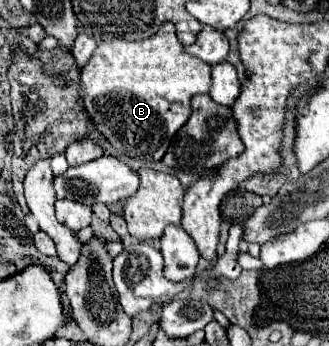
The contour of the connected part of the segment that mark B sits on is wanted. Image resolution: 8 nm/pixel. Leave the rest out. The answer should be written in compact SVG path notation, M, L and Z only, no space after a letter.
M166 22L152 38L140 42L98 42L90 62L80 68L80 82L84 92L84 108L92 118L98 132L120 152L130 158L140 158L146 162L160 162L168 150L168 144L176 130L190 116L190 98L194 94L204 94L210 88L210 66L184 52L184 46L176 38L174 24Z

